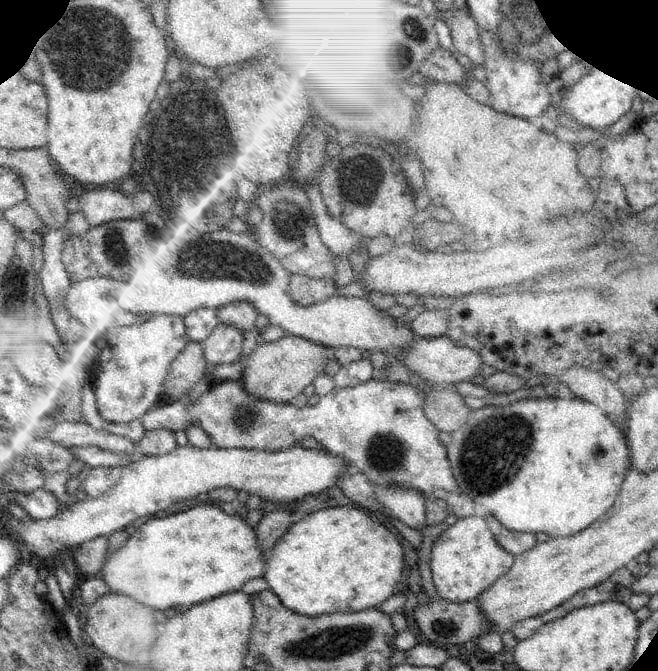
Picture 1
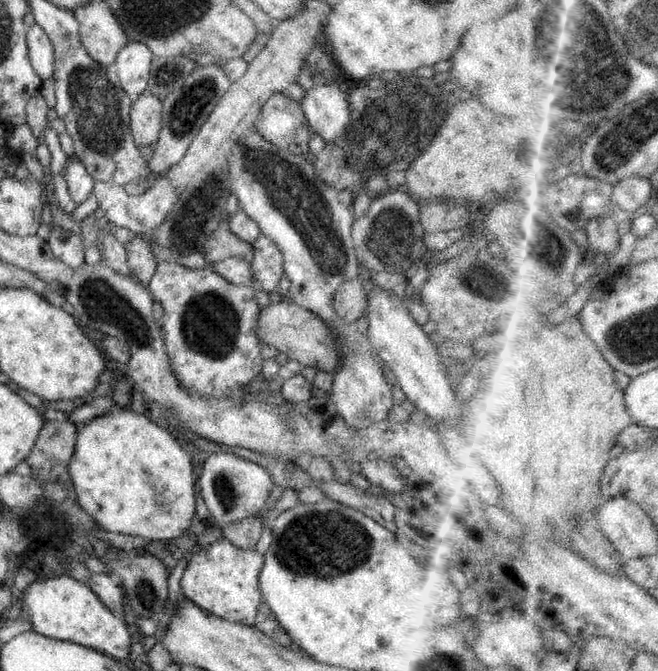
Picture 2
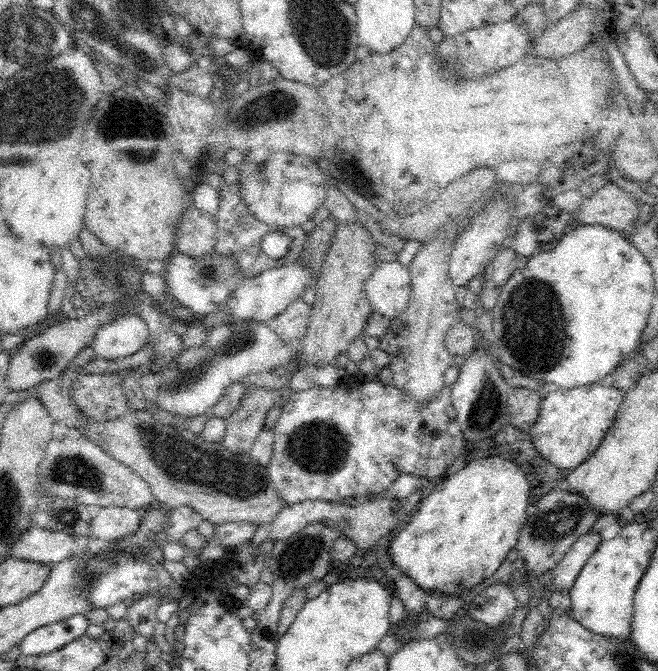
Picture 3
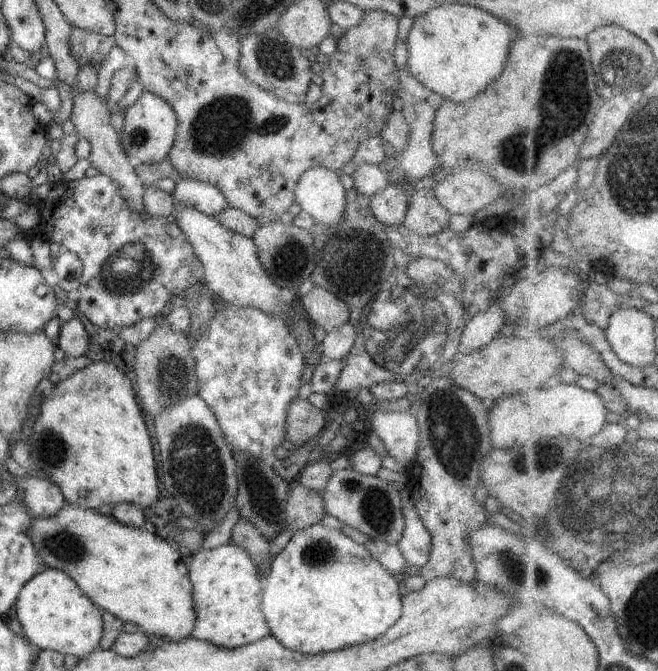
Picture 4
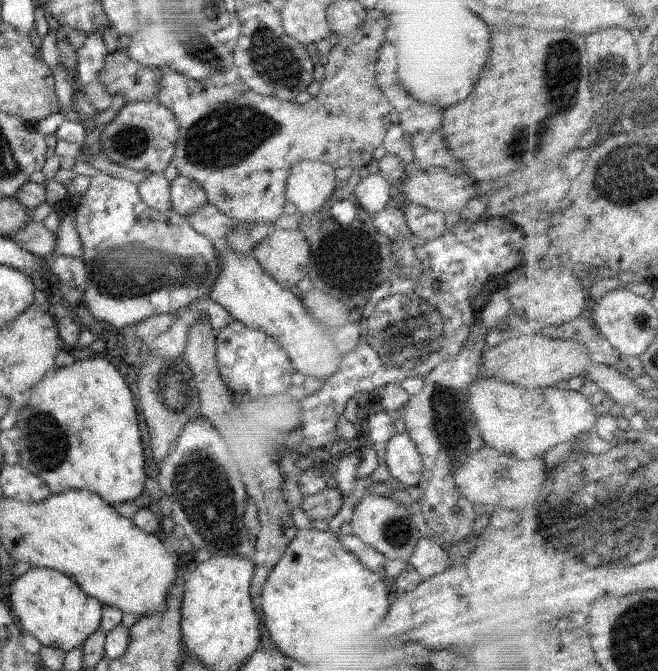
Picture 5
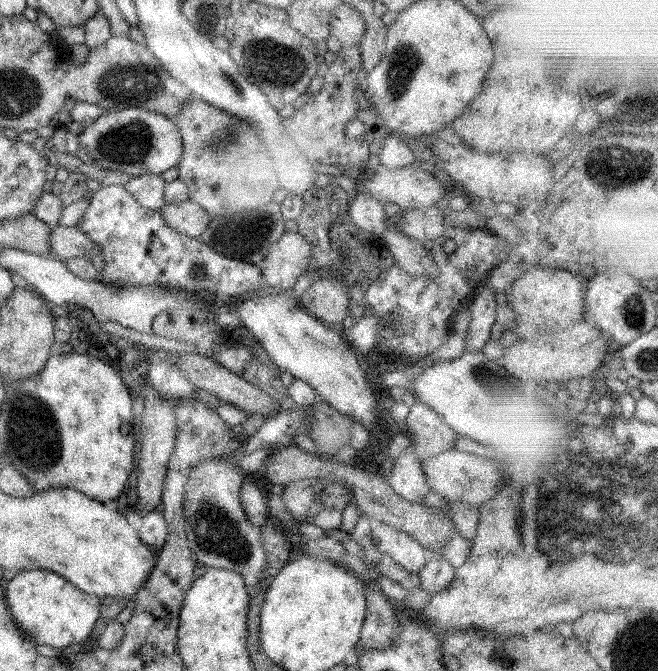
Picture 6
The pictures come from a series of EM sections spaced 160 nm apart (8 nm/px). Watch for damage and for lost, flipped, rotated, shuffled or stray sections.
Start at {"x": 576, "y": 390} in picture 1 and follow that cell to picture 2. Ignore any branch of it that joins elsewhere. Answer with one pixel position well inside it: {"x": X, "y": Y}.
{"x": 445, "y": 612}

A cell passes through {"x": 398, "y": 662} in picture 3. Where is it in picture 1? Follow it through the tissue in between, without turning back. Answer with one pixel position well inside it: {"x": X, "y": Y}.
{"x": 197, "y": 655}

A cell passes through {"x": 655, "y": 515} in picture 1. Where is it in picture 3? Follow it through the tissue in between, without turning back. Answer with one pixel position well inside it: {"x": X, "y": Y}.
{"x": 625, "y": 467}

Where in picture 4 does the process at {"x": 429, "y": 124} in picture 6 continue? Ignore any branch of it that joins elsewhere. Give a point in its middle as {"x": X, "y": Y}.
{"x": 454, "y": 50}

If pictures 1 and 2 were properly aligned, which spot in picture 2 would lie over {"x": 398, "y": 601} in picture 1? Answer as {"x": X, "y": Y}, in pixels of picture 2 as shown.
{"x": 149, "y": 555}

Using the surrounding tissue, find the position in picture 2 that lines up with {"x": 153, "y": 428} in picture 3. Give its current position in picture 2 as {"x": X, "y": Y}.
{"x": 245, "y": 161}

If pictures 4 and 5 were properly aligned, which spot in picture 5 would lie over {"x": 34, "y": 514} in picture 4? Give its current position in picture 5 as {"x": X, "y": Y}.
{"x": 34, "y": 514}

